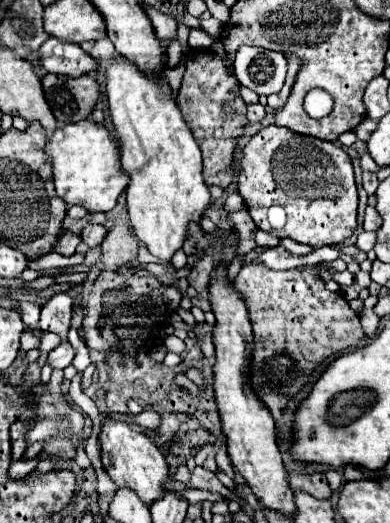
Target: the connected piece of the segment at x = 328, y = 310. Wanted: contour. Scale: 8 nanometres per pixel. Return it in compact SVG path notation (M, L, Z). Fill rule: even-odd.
M252 259L236 275L234 287L244 297L248 311L250 311L250 321L254 327L256 349L254 349L252 367L250 367L250 381L252 381L254 393L270 409L274 419L282 419L288 401L296 399L308 387L312 373L326 359L330 359L332 355L340 355L344 349L356 349L356 347L362 347L368 343L364 329L360 325L358 313L350 309L348 301L340 293L326 289L316 267L272 271L272 269L264 267L258 259Z

